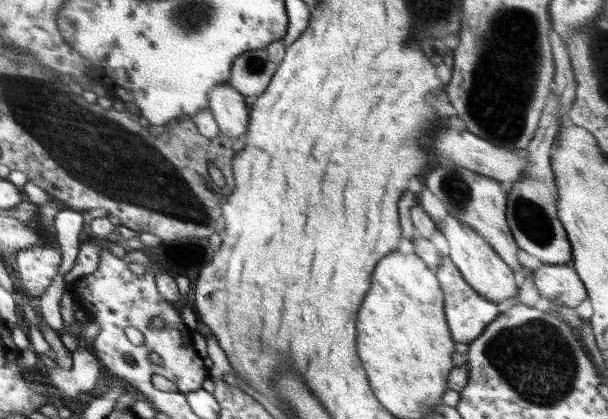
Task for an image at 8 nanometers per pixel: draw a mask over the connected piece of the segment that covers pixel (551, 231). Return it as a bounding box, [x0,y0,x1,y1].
[505,92,572,264]

